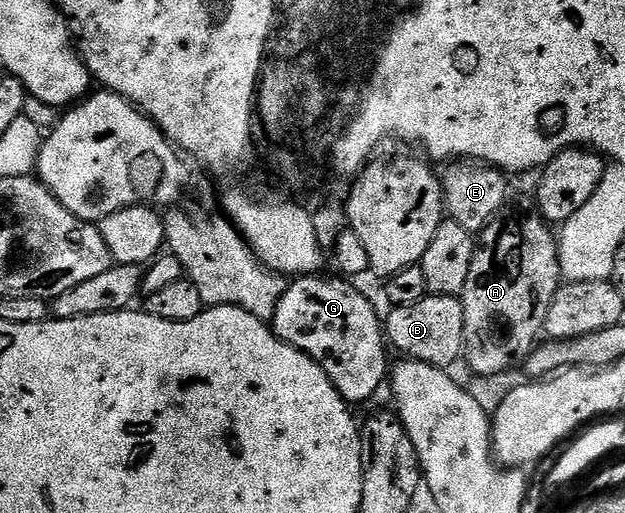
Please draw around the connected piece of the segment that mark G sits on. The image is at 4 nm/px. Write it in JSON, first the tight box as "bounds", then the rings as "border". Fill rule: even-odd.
{"bounds":[273,274,389,404],"border":[[[318,274],[288,282],[287,292],[277,301],[273,330],[278,339],[305,353],[329,377],[348,404],[366,404],[377,385],[389,378],[385,327],[375,307],[343,277],[319,279]]]}

